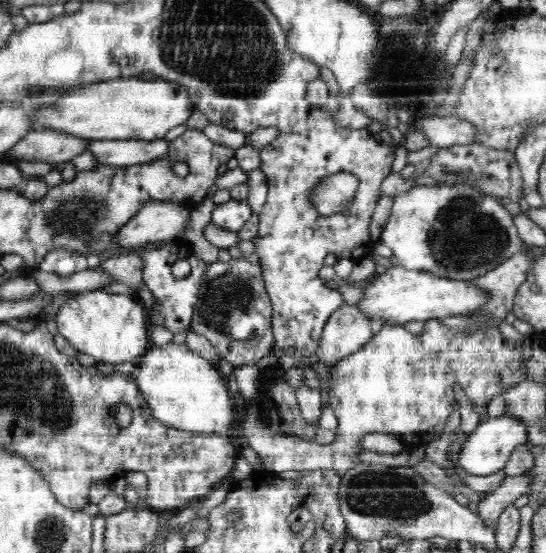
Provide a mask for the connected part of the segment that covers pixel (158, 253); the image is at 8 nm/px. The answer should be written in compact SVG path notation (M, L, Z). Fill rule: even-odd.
M171 241L170 243L162 244L157 249L150 250L139 248L129 251L133 253L139 251L142 257L142 278L143 284L148 287L150 293L156 302L160 304L158 312L152 312L150 320L152 324L164 325L170 332L187 332L190 329L190 324L193 316L194 306L196 306L197 291L200 290L201 276L204 275L205 262L197 257L189 245L180 241ZM178 260L189 260L191 271L188 277L176 278L172 273L172 266Z

